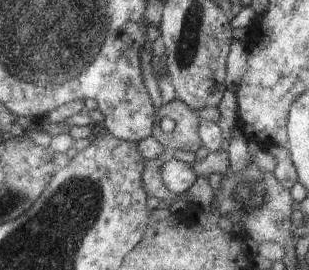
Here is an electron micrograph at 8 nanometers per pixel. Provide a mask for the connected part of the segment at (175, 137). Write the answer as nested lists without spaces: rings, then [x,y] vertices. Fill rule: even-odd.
[[[174,99],[166,105],[161,105],[155,112],[151,137],[167,152],[181,150],[195,154],[201,146],[197,135],[198,119],[198,111],[190,110],[184,103]],[[163,117],[170,118],[176,124],[170,133],[163,133],[160,130],[159,121]]]

